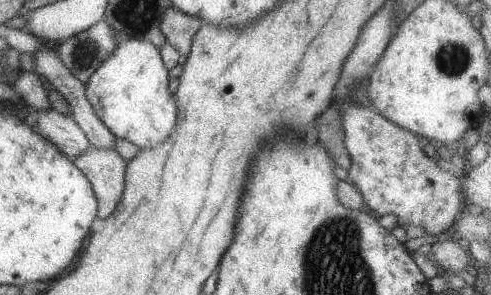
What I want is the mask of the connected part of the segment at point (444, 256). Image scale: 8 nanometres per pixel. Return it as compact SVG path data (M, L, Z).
M452 236L451 239L444 239L433 244L430 252L433 253L433 258L442 272L465 273L465 268L471 259L466 245Z

